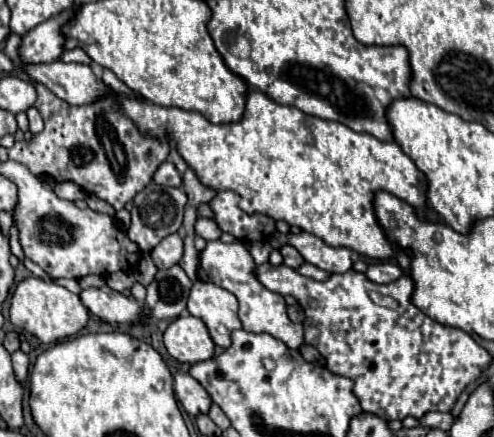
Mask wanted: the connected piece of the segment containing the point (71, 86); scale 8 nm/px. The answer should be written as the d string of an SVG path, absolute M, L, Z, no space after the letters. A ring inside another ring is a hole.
M55 60L51 64L35 64L35 66L23 66L21 70L29 74L33 82L45 84L53 94L57 94L61 100L65 100L71 106L85 106L93 104L103 98L113 98L119 106L119 110L137 126L137 130L143 136L157 138L161 142L169 142L177 148L181 158L187 162L187 166L197 174L199 182L207 188L213 188L217 192L231 190L241 198L239 208L253 214L261 212L271 216L273 220L283 220L289 226L297 226L317 238L321 238L329 246L345 246L359 254L365 254L369 258L391 258L395 254L393 244L383 236L383 228L379 228L371 200L375 190L389 192L397 196L399 200L405 200L411 204L419 216L431 218L431 212L425 208L425 176L417 170L413 160L395 144L395 142L381 142L371 134L365 132L353 132L341 122L321 120L317 116L309 116L301 112L295 106L283 106L275 100L271 100L261 90L247 90L245 94L245 112L239 122L231 124L213 124L207 118L203 118L197 112L183 112L179 108L165 108L157 106L143 98L129 98L123 94L117 94L111 90L103 80L99 80L93 70L85 64L65 64L61 60Z

